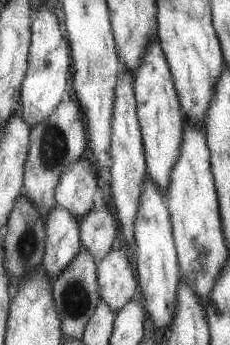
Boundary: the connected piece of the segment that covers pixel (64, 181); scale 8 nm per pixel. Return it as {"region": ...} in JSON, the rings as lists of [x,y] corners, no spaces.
{"region":[[[83,157],[69,163],[54,189],[56,205],[69,211],[77,221],[81,221],[93,207],[93,194],[99,177],[95,167]]]}

